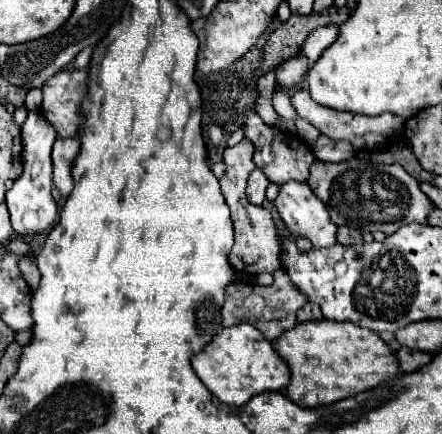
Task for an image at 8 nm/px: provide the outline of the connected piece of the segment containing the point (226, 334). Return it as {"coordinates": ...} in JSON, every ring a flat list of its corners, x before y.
{"coordinates":[[241,323,221,329,201,353,191,359,197,377,225,405,245,405,253,395,263,391,283,391,289,383,289,369,275,353,269,341,251,325]]}

